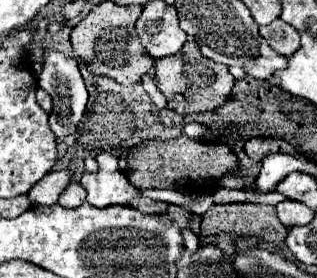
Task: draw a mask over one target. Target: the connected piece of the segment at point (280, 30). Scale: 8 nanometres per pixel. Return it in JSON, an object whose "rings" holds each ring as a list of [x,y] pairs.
{"rings":[[[274,19],[270,25],[260,27],[260,35],[268,41],[268,45],[278,51],[284,57],[290,57],[298,45],[300,45],[300,35],[292,25],[284,23],[282,19]]]}

